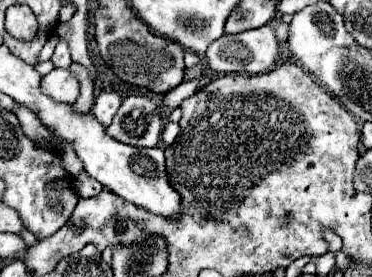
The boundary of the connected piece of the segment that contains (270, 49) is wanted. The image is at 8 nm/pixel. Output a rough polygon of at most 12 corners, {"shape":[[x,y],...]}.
{"shape":[[270,25],[222,35],[206,51],[216,73],[272,69]]}

